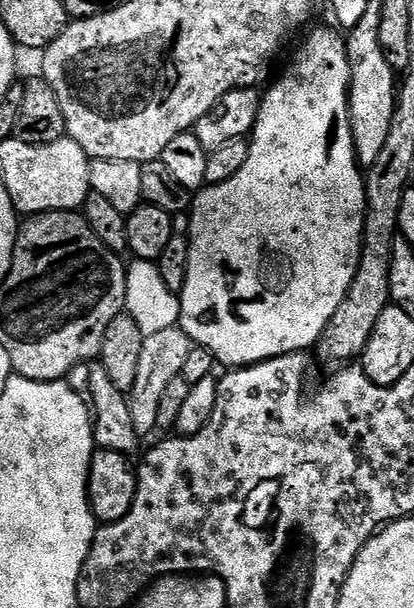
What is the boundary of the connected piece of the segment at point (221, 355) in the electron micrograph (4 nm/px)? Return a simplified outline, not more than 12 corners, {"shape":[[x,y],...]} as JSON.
{"shape":[[312,28],[194,198],[178,328],[307,351],[357,275],[347,42]]}

